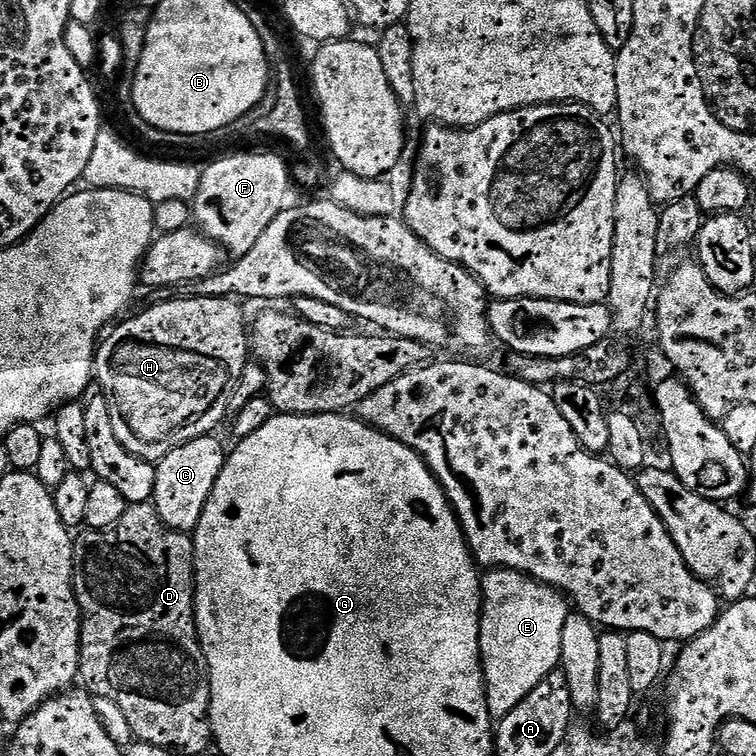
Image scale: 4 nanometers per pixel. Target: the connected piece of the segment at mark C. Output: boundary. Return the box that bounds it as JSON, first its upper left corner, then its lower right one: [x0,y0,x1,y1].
[151,435,226,533]

